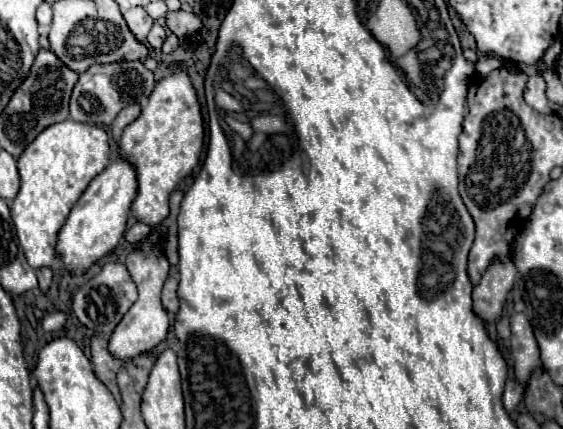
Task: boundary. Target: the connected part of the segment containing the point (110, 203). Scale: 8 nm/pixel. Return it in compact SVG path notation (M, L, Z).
M119 156L117 162L109 164L101 174L97 174L91 180L87 190L73 206L57 240L57 252L71 272L75 274L85 272L91 264L101 260L117 246L117 242L125 232L135 196L137 196L137 172L127 158Z

